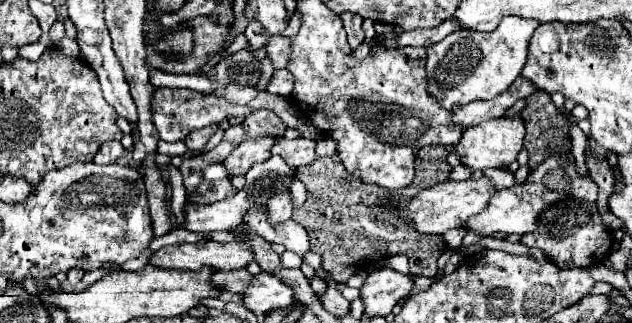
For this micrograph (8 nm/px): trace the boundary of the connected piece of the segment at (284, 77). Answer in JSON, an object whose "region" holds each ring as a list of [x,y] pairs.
{"region":[[[279,69],[279,71],[275,71],[273,79],[269,81],[267,91],[273,93],[273,95],[287,97],[287,95],[291,93],[291,89],[293,89],[293,81],[295,81],[295,79],[291,77],[291,73],[289,73],[287,69]]]}

